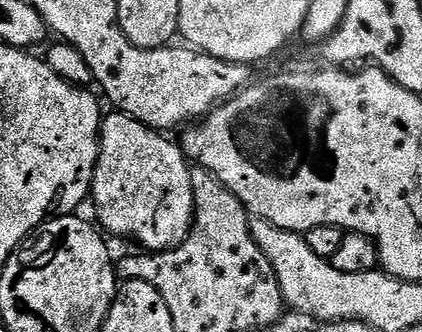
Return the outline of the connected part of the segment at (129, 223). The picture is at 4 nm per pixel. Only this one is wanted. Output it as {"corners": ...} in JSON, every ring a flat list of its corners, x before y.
{"corners":[[113,110,111,114,105,114,100,120,100,152,90,192,90,203,96,206,95,222,109,236,137,239,144,246,141,248,149,252,166,251,169,247,182,245,194,218,194,185,190,185,192,167,183,146,179,142,171,143,167,134,147,127,121,111]]}

